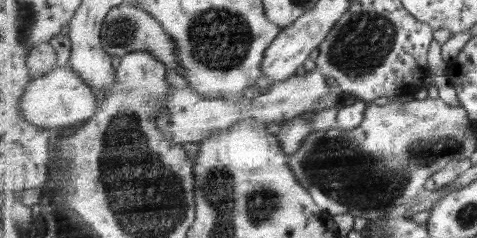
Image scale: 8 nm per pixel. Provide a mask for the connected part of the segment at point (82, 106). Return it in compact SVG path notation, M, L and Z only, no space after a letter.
M71 65L58 66L41 78L32 78L22 97L23 117L33 125L51 129L54 134L76 127L97 113L99 96Z

